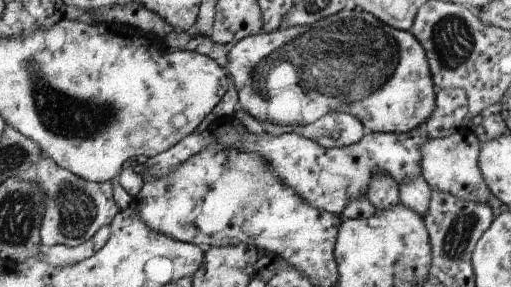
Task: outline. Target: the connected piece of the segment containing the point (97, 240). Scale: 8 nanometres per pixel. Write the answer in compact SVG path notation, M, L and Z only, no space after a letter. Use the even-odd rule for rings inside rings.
M113 226L102 227L93 237L91 237L91 239L89 239L89 241L85 241L85 243L81 243L81 245L75 247L66 245L55 245L50 247L43 245L40 254L45 261L57 267L75 265L99 253L99 251L107 245L107 241L112 237L112 234Z

